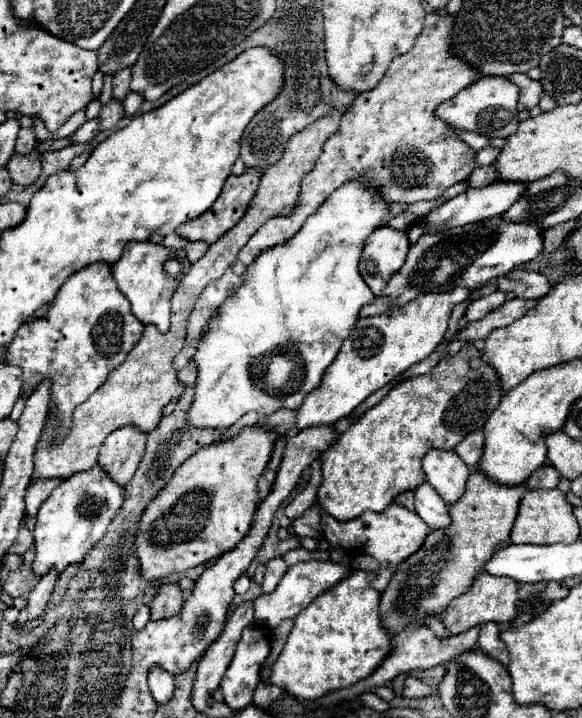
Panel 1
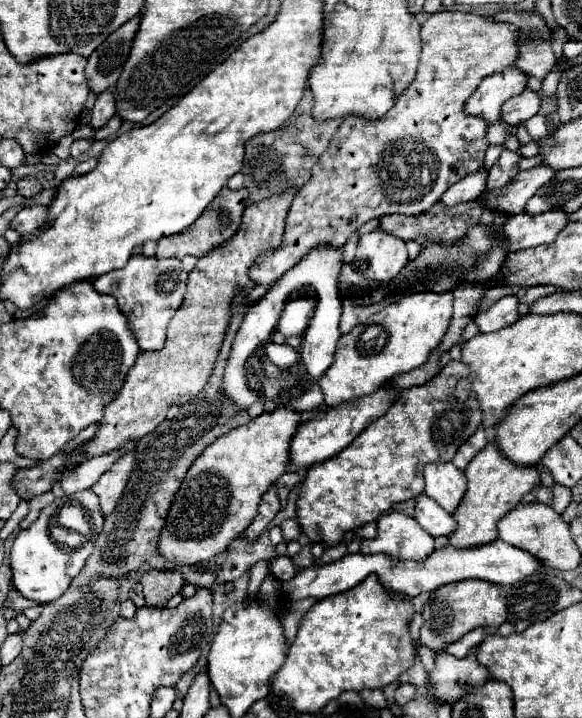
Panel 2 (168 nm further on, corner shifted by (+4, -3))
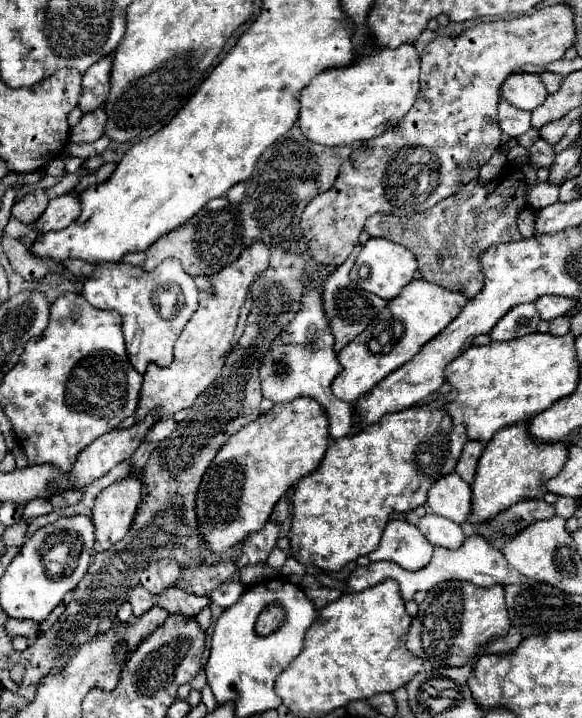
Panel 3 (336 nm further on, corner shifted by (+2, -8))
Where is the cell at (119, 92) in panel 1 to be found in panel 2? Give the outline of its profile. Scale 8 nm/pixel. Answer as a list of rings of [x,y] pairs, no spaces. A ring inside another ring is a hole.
[[[104,91],[98,95],[96,99],[96,105],[92,107],[90,111],[90,127],[92,129],[100,129],[102,125],[106,125],[108,119],[112,119],[116,113],[116,107],[114,107],[114,95],[110,91]]]

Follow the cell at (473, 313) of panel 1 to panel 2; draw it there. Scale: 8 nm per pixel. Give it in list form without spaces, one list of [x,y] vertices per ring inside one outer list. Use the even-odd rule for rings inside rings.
[[[514,295],[502,297],[498,303],[494,303],[488,311],[480,311],[474,321],[480,327],[482,333],[494,333],[502,327],[508,327],[520,319],[518,311],[518,299]]]

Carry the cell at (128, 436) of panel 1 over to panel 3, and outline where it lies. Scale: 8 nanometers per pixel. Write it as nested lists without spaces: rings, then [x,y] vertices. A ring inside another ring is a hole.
[[[126,476],[104,488],[92,508],[92,520],[96,526],[96,542],[102,550],[122,540],[130,528],[136,506],[140,500],[140,480]]]

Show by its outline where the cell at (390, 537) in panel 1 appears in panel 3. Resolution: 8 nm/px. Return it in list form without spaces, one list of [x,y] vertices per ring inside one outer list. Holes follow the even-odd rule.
[[[390,520],[384,528],[380,546],[368,554],[372,562],[392,560],[406,570],[422,570],[432,558],[434,546],[422,532],[406,520]]]

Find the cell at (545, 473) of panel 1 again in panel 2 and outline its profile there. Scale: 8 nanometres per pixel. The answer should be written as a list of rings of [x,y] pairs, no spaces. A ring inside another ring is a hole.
[[[538,485],[528,495],[524,495],[524,499],[520,503],[522,505],[526,505],[526,503],[544,503],[544,505],[550,505],[550,501],[552,501],[552,489],[544,487],[544,485]]]

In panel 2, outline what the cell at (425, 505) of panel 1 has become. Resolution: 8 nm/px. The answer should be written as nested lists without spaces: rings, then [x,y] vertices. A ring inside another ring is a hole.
[[[420,495],[416,501],[414,519],[426,529],[432,537],[448,537],[456,529],[456,521],[440,505],[436,505],[428,495]]]

